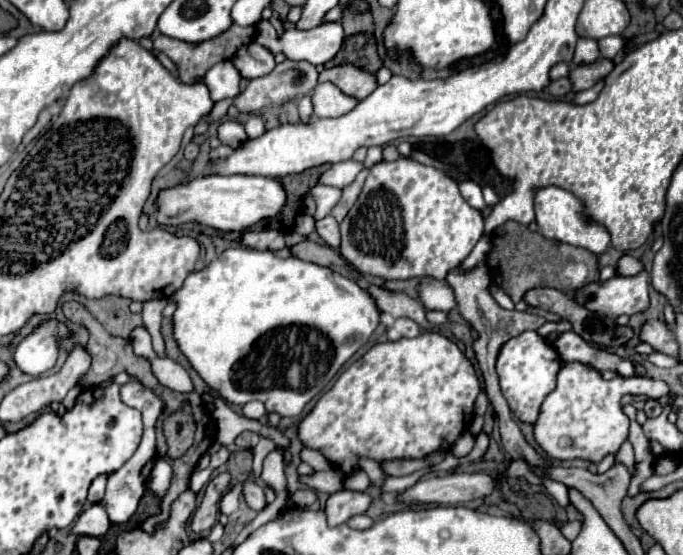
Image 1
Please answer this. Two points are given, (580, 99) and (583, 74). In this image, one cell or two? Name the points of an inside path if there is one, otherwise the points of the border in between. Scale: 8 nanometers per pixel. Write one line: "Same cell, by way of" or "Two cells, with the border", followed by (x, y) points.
Two cells, with the border (577, 94), (578, 92), (586, 91), (587, 89), (590, 89), (592, 86), (595, 86), (600, 80), (604, 80)

